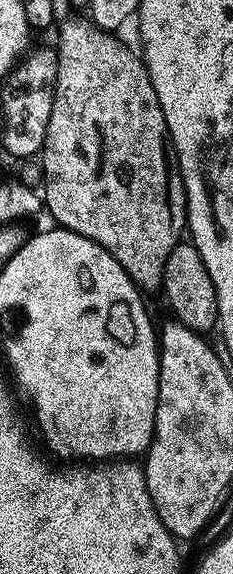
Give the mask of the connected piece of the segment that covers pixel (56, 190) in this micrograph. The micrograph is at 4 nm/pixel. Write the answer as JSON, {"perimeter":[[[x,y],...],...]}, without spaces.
{"perimeter":[[[69,20],[62,26],[59,32],[57,60],[58,80],[55,85],[53,110],[49,116],[49,124],[41,151],[41,159],[43,158],[41,197],[46,213],[51,213],[59,221],[56,223],[62,229],[77,232],[105,247],[119,261],[121,268],[125,268],[125,272],[130,275],[138,287],[158,291],[163,284],[163,261],[167,259],[171,249],[179,245],[181,241],[179,229],[182,231],[185,226],[185,191],[182,181],[175,180],[179,178],[179,167],[176,165],[177,155],[174,149],[169,148],[169,135],[164,112],[157,99],[157,92],[153,89],[152,78],[148,74],[146,63],[126,45],[119,42],[114,35],[106,31],[93,30],[92,23],[87,20],[84,22]]]}

